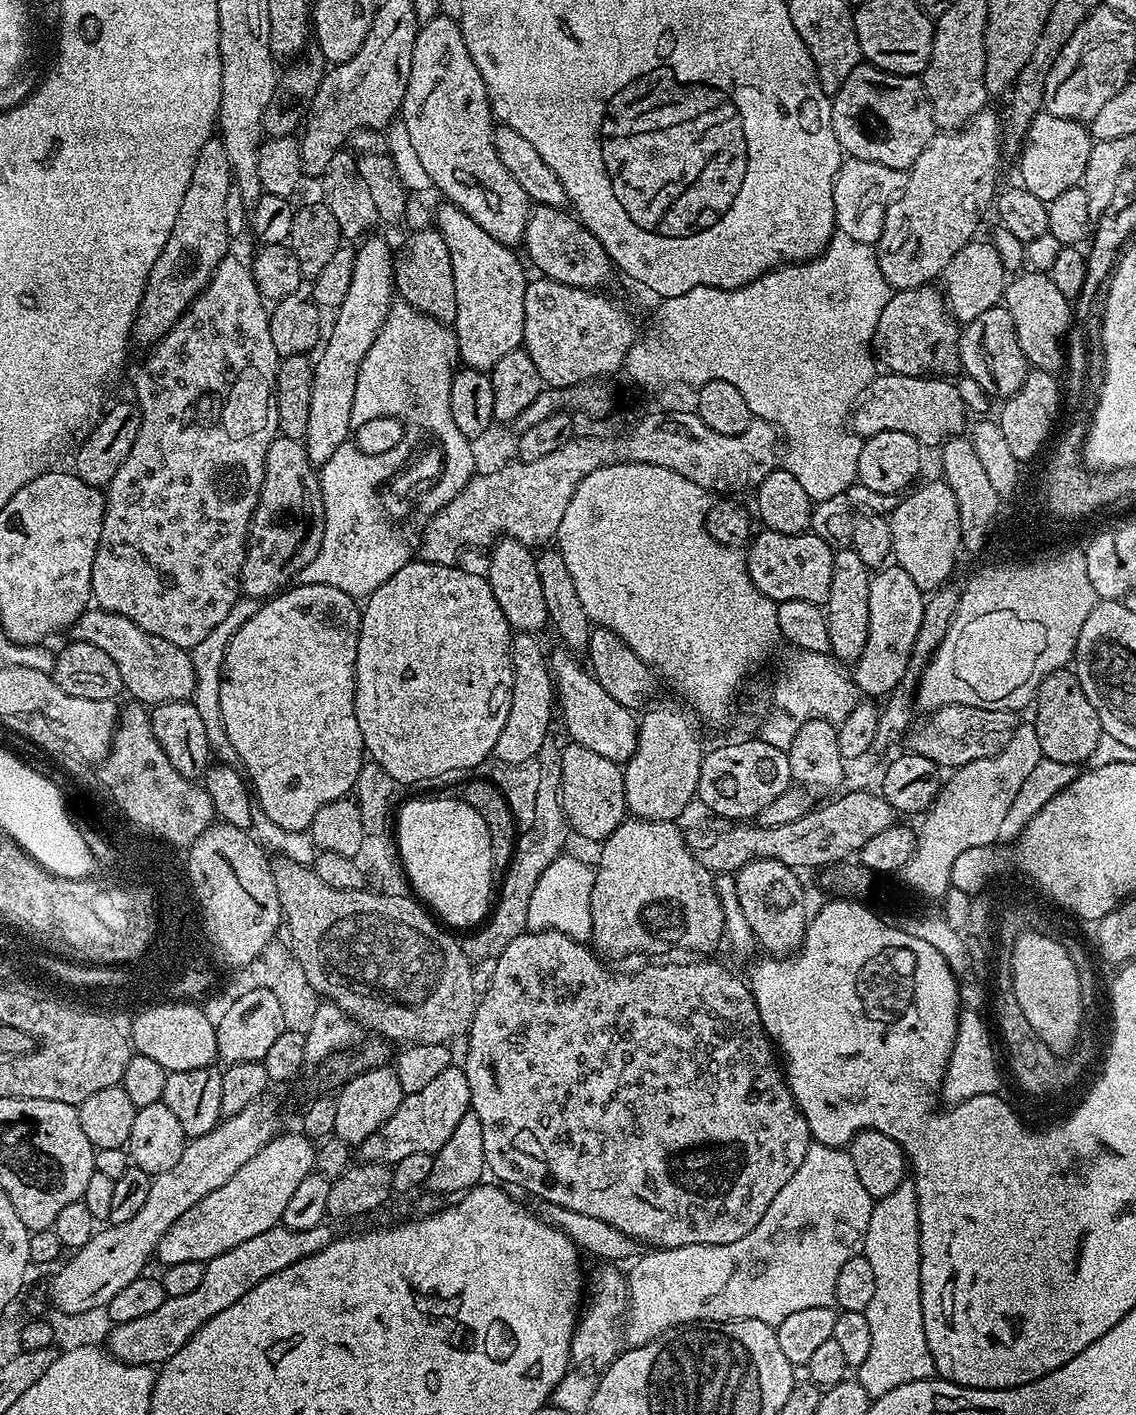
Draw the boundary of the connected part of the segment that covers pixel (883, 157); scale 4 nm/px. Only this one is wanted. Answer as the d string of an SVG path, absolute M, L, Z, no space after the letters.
M862 62L831 97L832 129L841 149L853 160L909 169L938 129L924 85L917 77L899 76Z

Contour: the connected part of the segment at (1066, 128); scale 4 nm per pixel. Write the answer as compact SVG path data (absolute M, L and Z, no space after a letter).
M1041 110L1034 122L1030 122L1030 130L1020 146L1019 183L1030 190L1034 198L1042 198L1046 202L1058 198L1058 194L1077 187L1083 181L1093 143L1091 131L1081 121L1058 118Z

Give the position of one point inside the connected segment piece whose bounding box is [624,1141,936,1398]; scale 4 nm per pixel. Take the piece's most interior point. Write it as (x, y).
(790, 1262)

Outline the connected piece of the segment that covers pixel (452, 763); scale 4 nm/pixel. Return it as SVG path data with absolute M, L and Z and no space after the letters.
M410 559L363 601L356 647L354 710L364 750L371 763L382 766L400 786L483 765L495 753L498 734L506 726L514 686L510 658L514 629L506 622L487 575L419 559Z

